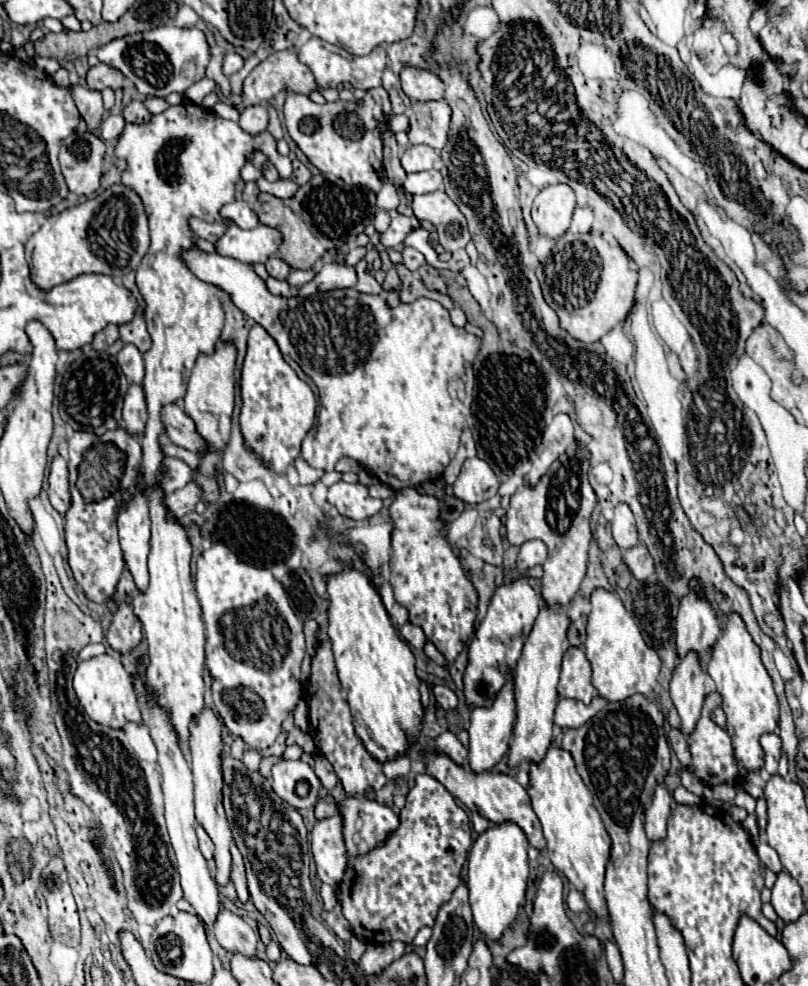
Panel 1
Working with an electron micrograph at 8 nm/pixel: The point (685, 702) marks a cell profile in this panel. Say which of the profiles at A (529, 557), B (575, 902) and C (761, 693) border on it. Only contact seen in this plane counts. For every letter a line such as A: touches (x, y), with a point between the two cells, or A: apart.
A: apart
B: apart
C: touches (707, 674)

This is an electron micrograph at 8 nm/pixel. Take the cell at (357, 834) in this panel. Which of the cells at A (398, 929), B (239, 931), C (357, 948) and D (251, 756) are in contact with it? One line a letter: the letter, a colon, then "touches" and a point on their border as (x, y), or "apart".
A: touches (379, 844)
B: apart
C: apart
D: apart

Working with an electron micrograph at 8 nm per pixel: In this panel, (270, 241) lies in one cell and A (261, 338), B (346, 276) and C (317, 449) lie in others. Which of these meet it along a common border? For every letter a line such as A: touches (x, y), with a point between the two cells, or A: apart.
A: apart
B: apart
C: touches (234, 258)

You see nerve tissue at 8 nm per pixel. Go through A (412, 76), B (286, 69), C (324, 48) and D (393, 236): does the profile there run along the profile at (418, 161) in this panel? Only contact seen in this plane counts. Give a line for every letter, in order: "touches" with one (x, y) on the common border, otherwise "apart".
A: apart
B: apart
C: apart
D: apart

